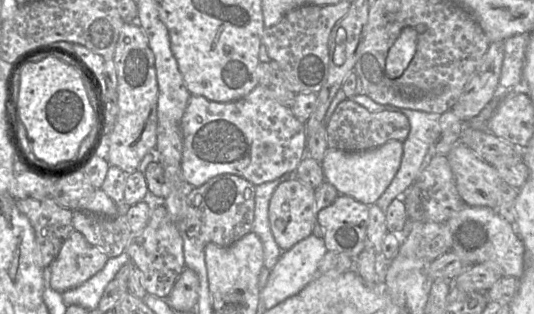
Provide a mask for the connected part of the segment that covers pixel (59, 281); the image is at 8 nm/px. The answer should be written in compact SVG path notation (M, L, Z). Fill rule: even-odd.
M73 229L49 267L51 287L57 292L78 287L102 270L108 259Z

